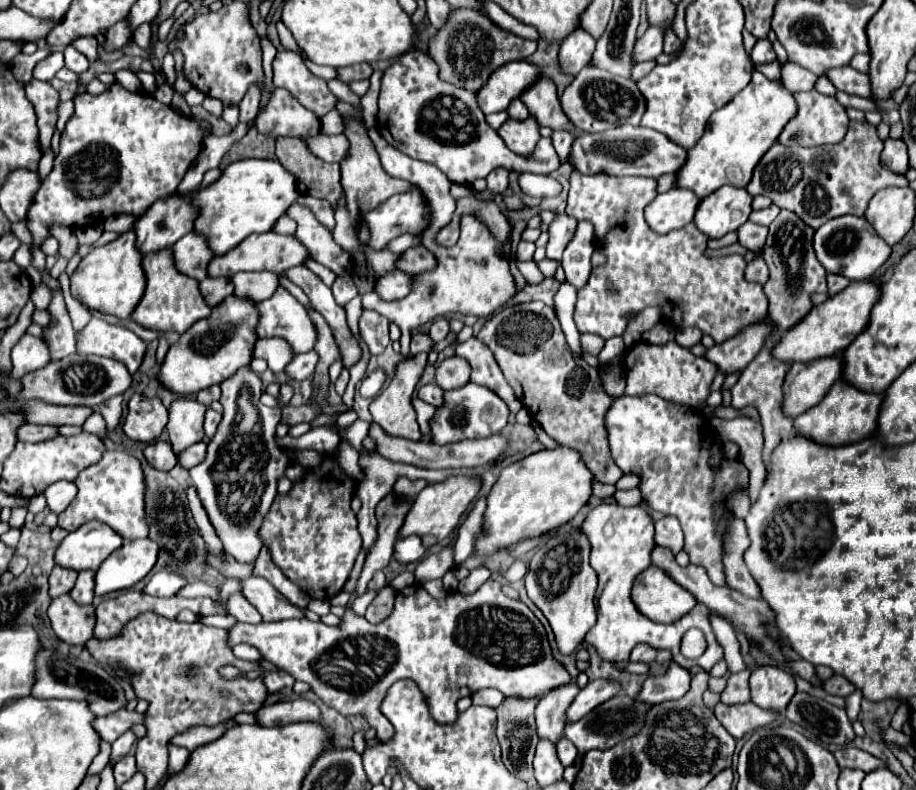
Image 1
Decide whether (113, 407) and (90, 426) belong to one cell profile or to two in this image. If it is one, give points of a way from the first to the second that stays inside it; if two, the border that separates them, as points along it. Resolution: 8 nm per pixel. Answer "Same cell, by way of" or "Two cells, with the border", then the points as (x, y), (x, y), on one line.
Two cells, with the border (98, 408), (99, 413), (101, 413), (101, 415), (103, 415), (103, 419), (105, 419), (105, 423), (107, 423), (108, 430)

